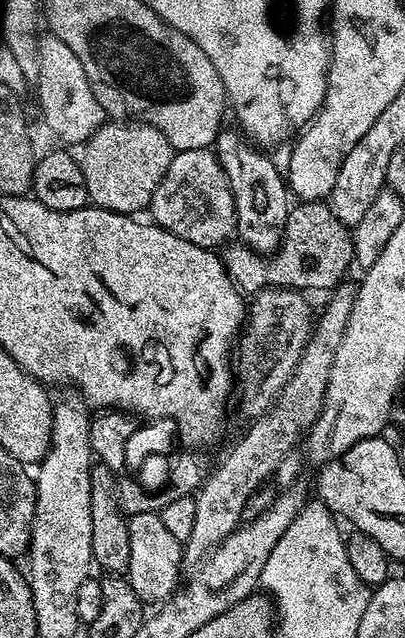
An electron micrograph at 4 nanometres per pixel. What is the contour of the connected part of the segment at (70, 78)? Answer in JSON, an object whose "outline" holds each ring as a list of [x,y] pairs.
{"outline":[[[48,32],[42,33],[37,39],[37,55],[39,76],[35,89],[46,128],[61,141],[58,143],[84,144],[100,126],[105,125],[107,115],[91,92],[91,84],[87,80],[87,72],[83,72],[83,64],[79,64],[79,56],[75,56],[75,52],[71,52],[71,48],[67,48],[59,36]]]}

